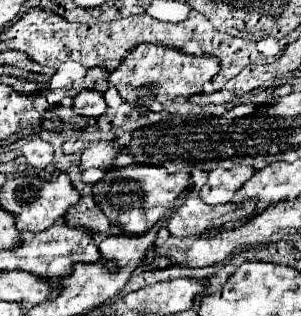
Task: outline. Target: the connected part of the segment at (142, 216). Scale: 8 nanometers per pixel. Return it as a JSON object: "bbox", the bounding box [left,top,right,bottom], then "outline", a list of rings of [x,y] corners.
{"bbox":[93,164,189,232],"outline":[[[131,164],[123,168],[111,168],[105,178],[93,186],[93,198],[103,208],[113,226],[145,226],[143,232],[147,232],[149,226],[155,226],[169,210],[177,206],[177,198],[181,198],[189,184],[189,170],[179,170],[171,174],[163,166]]]}

